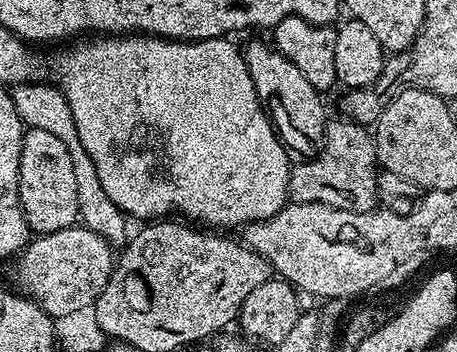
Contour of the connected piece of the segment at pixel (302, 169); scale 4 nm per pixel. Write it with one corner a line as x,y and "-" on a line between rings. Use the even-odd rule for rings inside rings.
347,118
329,119
324,126
324,146
315,158
305,159
288,174
288,198
293,204
325,204
351,212
371,212
377,207
378,161
373,133

